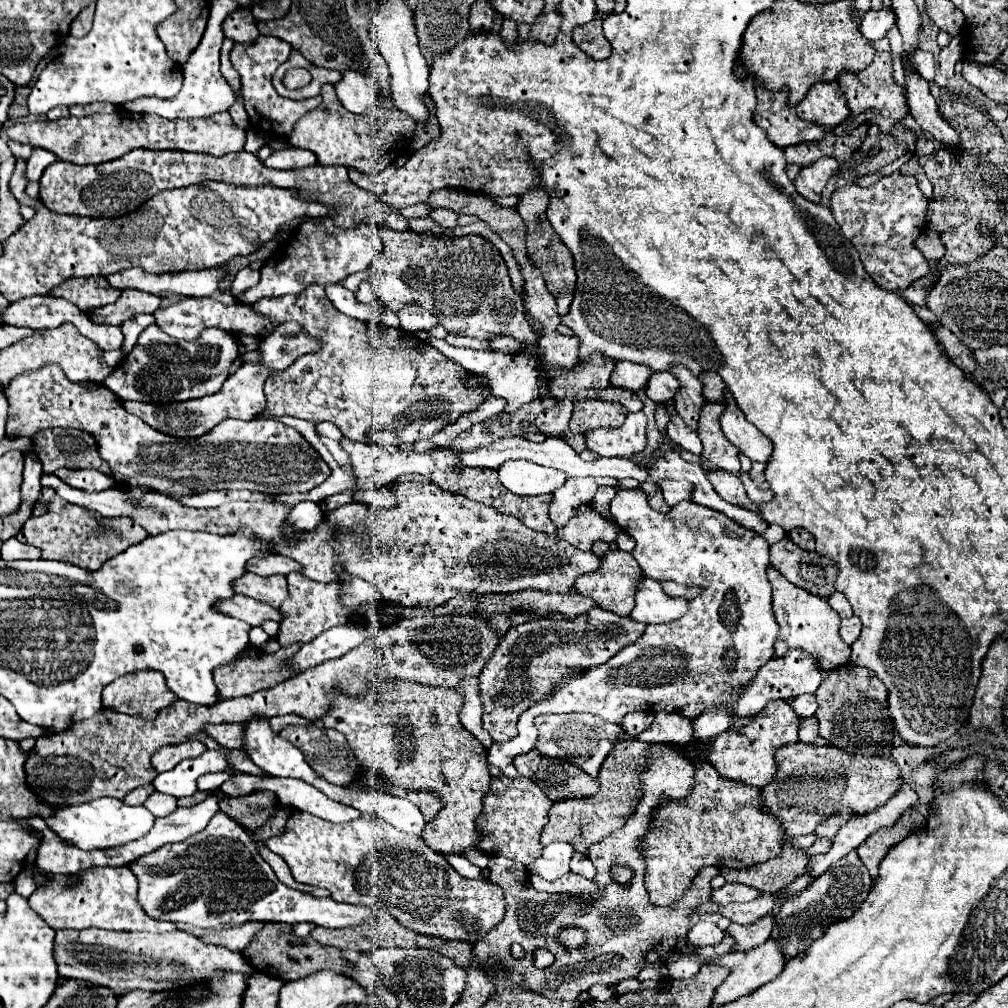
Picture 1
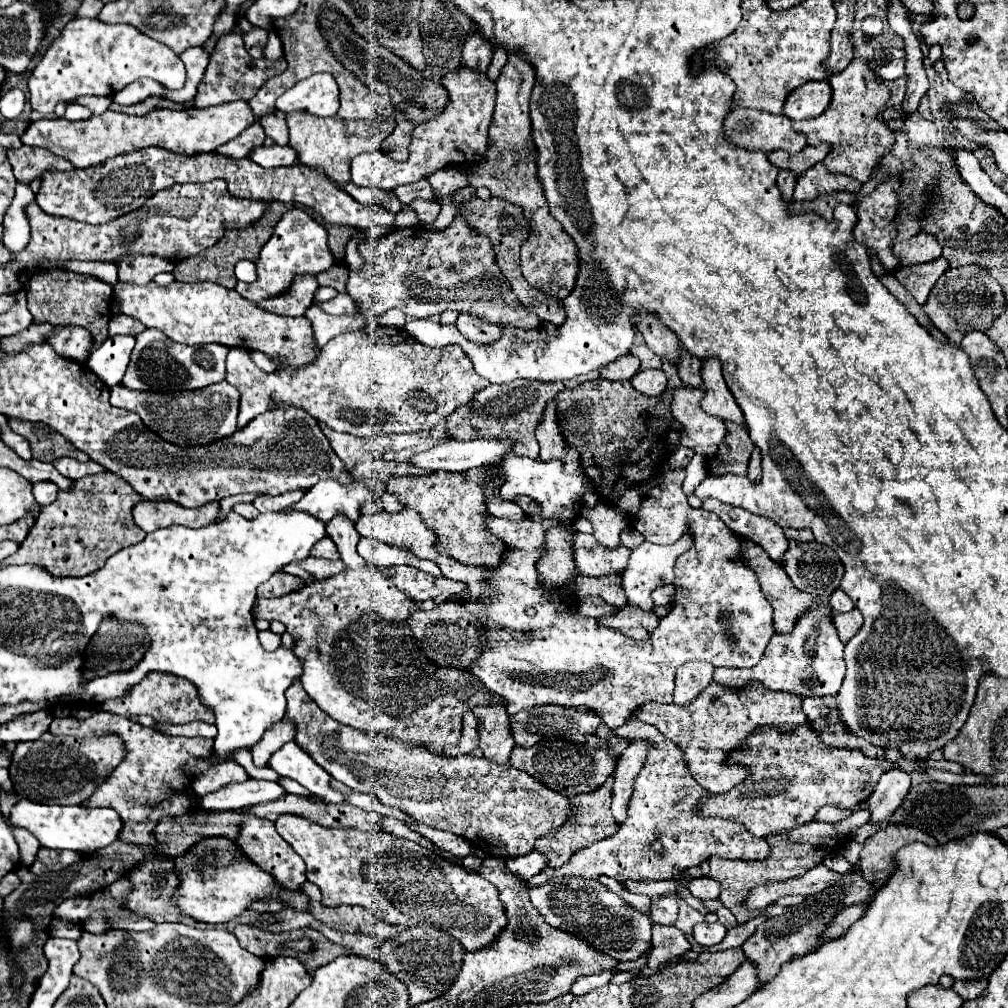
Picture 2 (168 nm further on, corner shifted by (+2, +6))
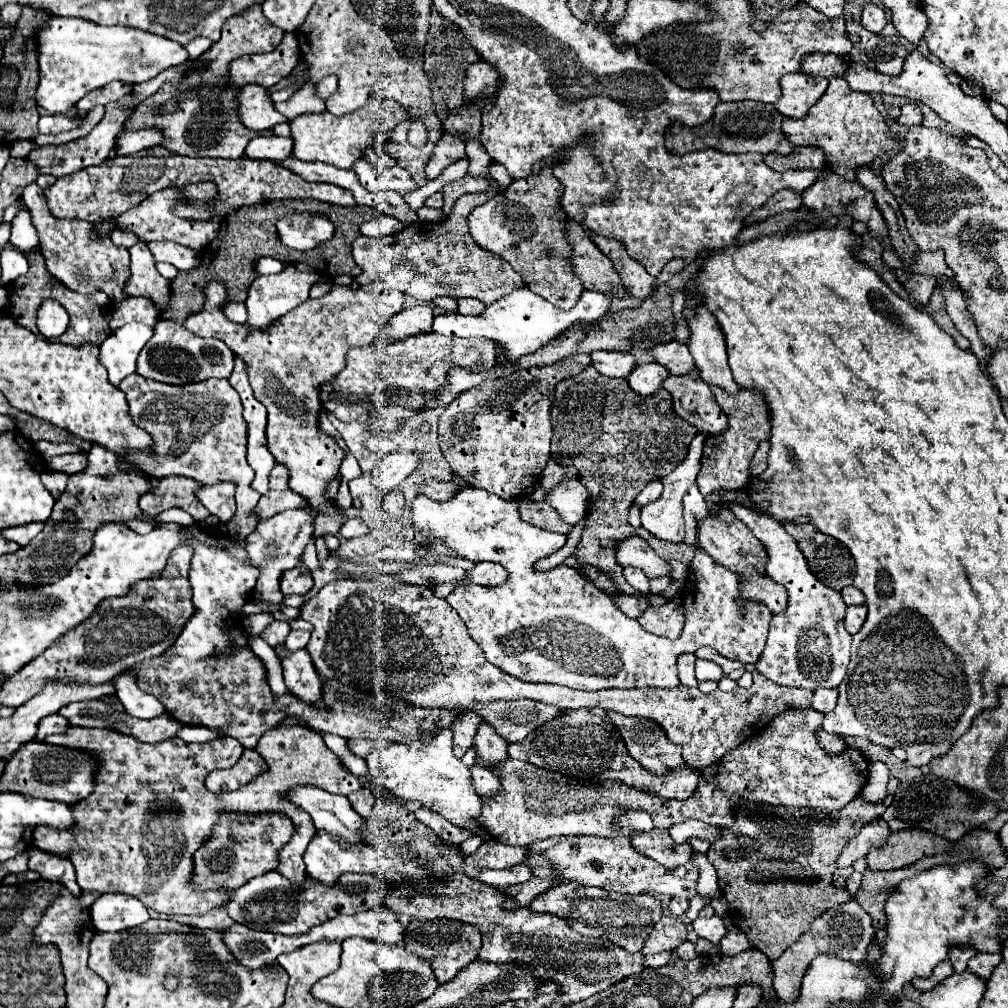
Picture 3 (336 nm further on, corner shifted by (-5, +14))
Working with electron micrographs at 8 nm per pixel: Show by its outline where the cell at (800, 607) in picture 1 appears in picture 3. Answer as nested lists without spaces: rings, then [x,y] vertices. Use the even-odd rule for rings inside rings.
[[[722,504],[716,516],[708,516],[704,520],[698,520],[696,528],[696,546],[702,548],[706,554],[714,558],[720,566],[732,570],[734,574],[740,576],[740,594],[744,600],[754,600],[764,606],[768,606],[770,612],[780,612],[784,610],[784,602],[788,600],[788,594],[784,594],[784,586],[772,582],[768,574],[764,574],[764,546],[752,538],[752,532],[740,522],[728,506]]]

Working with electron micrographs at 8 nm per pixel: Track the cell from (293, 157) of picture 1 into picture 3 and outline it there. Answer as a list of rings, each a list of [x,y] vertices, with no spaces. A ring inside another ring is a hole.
[[[258,136],[246,146],[244,154],[252,160],[284,160],[292,156],[292,138],[280,136]]]

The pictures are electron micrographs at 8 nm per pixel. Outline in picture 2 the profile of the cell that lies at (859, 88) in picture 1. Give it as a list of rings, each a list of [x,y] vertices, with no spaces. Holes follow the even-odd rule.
[[[861,56],[853,58],[847,70],[841,74],[833,74],[833,78],[829,78],[829,84],[833,88],[833,102],[829,110],[817,118],[795,122],[793,130],[801,130],[811,146],[833,142],[833,150],[823,160],[829,172],[841,172],[865,184],[871,178],[873,166],[877,166],[881,158],[893,148],[893,132],[879,118],[879,112],[887,108],[891,92],[877,78],[877,74],[873,74],[869,60]]]

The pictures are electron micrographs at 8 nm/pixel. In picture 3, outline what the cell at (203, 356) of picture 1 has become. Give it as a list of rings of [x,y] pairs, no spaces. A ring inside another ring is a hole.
[[[158,320],[156,334],[146,342],[138,358],[138,374],[164,384],[192,384],[208,378],[230,378],[234,368],[234,354],[218,340],[194,336],[176,322]]]

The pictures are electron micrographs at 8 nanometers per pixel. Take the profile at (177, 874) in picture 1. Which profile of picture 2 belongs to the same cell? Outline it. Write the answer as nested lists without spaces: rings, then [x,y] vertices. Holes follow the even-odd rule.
[[[211,836],[193,844],[185,854],[175,858],[175,874],[179,886],[171,902],[185,914],[203,924],[225,924],[235,916],[249,910],[261,896],[277,896],[287,908],[309,912],[309,896],[301,890],[287,890],[269,872],[261,870],[249,856],[243,854],[239,844],[227,836]]]

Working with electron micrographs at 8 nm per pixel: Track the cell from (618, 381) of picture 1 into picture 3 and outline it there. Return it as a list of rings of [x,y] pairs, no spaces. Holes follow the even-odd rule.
[[[592,352],[592,366],[604,374],[604,376],[618,376],[618,378],[626,378],[632,368],[636,366],[636,360],[632,354],[628,352]]]

